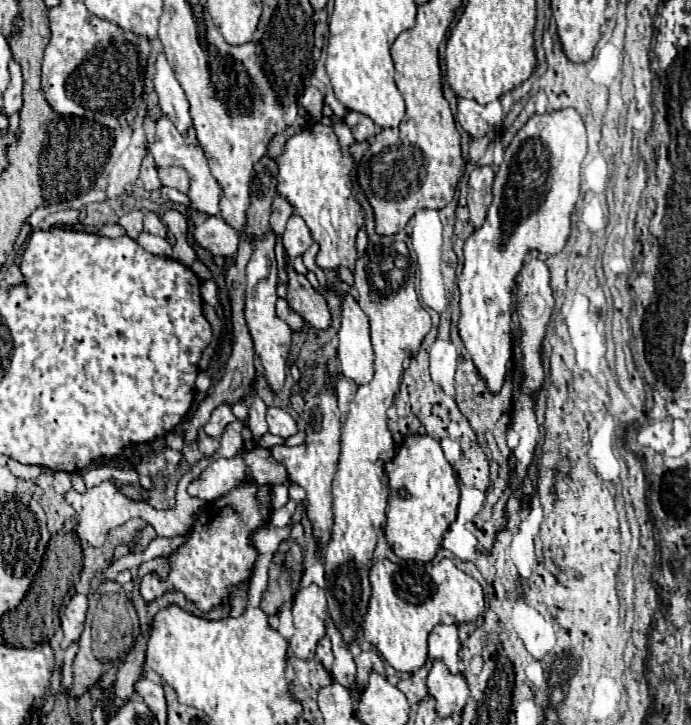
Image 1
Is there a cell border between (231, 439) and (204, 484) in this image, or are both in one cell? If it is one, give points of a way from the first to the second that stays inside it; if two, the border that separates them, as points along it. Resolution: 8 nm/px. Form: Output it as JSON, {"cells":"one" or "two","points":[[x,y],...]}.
{"cells":"two","points":[[215,457],[222,457],[223,459],[233,459],[233,457],[236,457],[240,452],[242,452]]}

